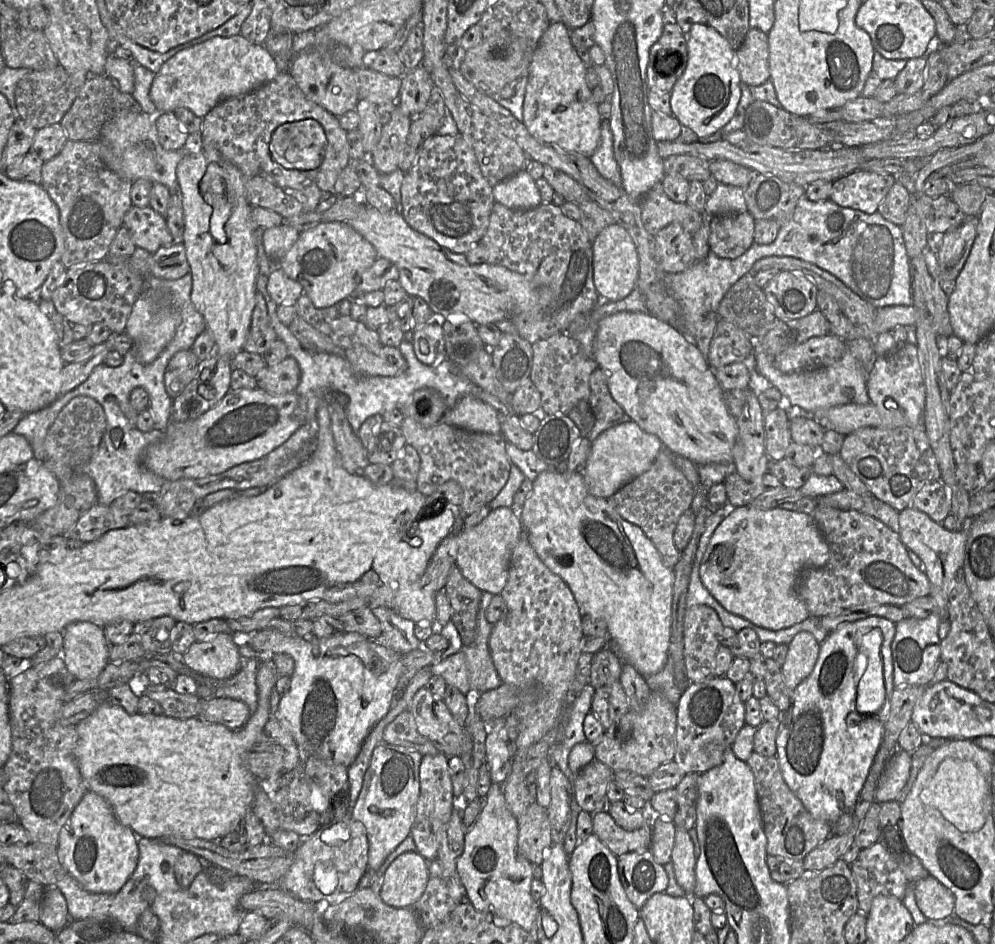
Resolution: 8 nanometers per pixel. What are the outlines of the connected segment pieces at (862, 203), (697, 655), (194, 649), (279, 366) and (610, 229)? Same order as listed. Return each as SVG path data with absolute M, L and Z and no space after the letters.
M857 170L833 181L829 199L839 206L873 214L896 181L894 175Z
M707 605L686 609L683 627L683 654L690 683L703 683L716 677L715 656L724 625L717 612Z
M220 633L202 641L196 640L182 655L191 670L217 680L233 677L242 661L233 633Z
M288 357L285 360L267 365L256 376L257 387L271 394L294 392L300 382L301 371L297 361Z
M619 223L605 227L593 242L594 284L602 301L618 301L627 297L636 287L639 277L639 256L636 246Z

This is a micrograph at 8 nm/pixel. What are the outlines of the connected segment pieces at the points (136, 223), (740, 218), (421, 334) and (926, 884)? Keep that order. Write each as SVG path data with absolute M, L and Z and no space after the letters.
M132 206L124 215L122 225L128 230L135 246L151 254L163 246L174 243L165 217L151 206Z
M748 211L712 216L709 226L710 251L720 258L738 258L754 243L755 219Z
M427 323L413 332L413 349L417 359L428 366L446 360L443 328L438 323Z
M933 876L913 886L916 904L927 920L941 920L954 913L954 895Z

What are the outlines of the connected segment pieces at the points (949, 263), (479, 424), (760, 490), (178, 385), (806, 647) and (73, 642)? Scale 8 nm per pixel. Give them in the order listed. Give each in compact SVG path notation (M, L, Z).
M967 216L958 227L937 238L937 261L940 286L950 294L963 269L976 238L978 216Z
M464 396L444 414L442 422L468 432L501 434L497 411L473 396Z
M732 471L723 481L728 502L733 507L749 505L754 499L774 488L784 487L772 473L766 473L753 482L744 480L736 471Z
M192 349L178 351L170 359L164 372L164 383L172 400L195 378L198 362Z
M809 632L797 633L788 644L788 652L782 665L786 687L792 693L814 669L819 655L820 644Z
M80 621L68 624L61 633L63 648L60 656L68 671L77 680L96 679L109 662L110 645L105 637L104 628L91 622Z

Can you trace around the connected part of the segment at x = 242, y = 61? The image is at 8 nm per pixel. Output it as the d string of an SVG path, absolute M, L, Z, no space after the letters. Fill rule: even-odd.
M241 34L231 37L212 37L202 43L178 51L169 58L156 74L150 89L150 97L157 108L157 115L177 108L189 109L203 118L221 101L246 95L272 81L279 71L276 62L264 45L251 43Z

